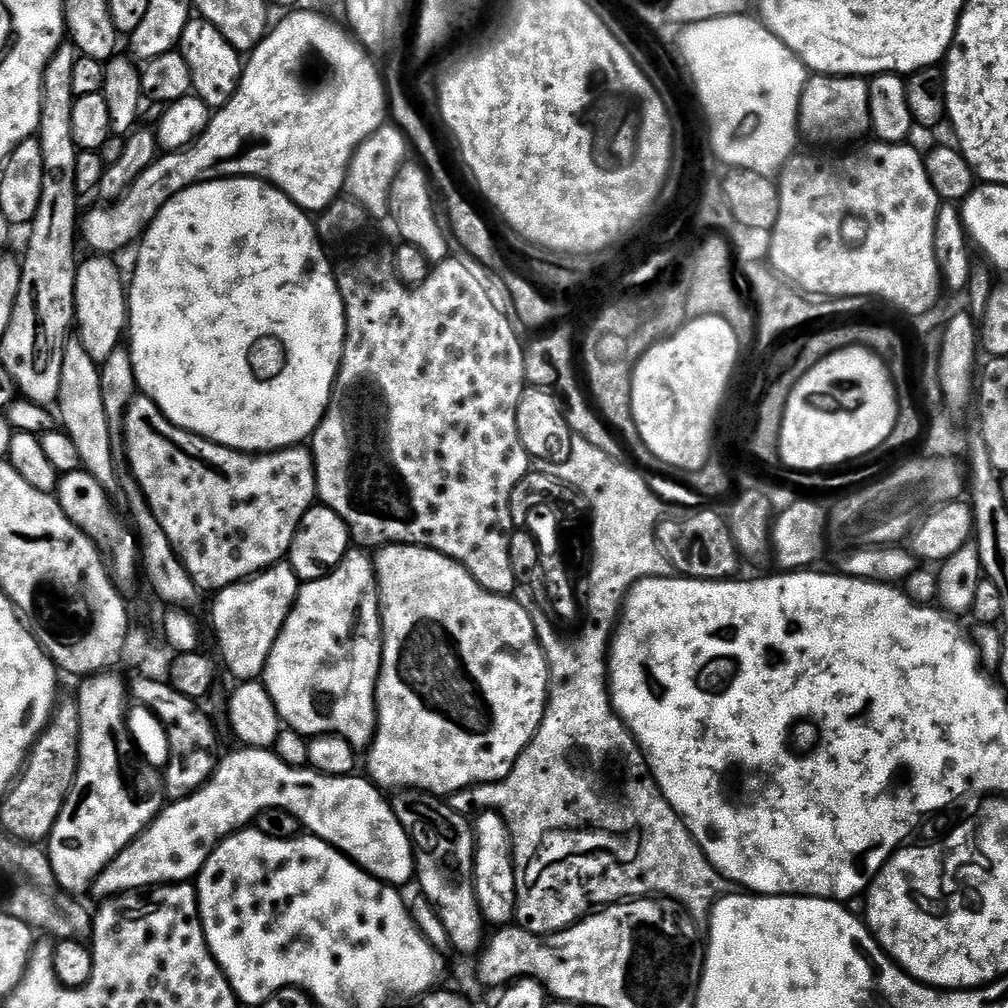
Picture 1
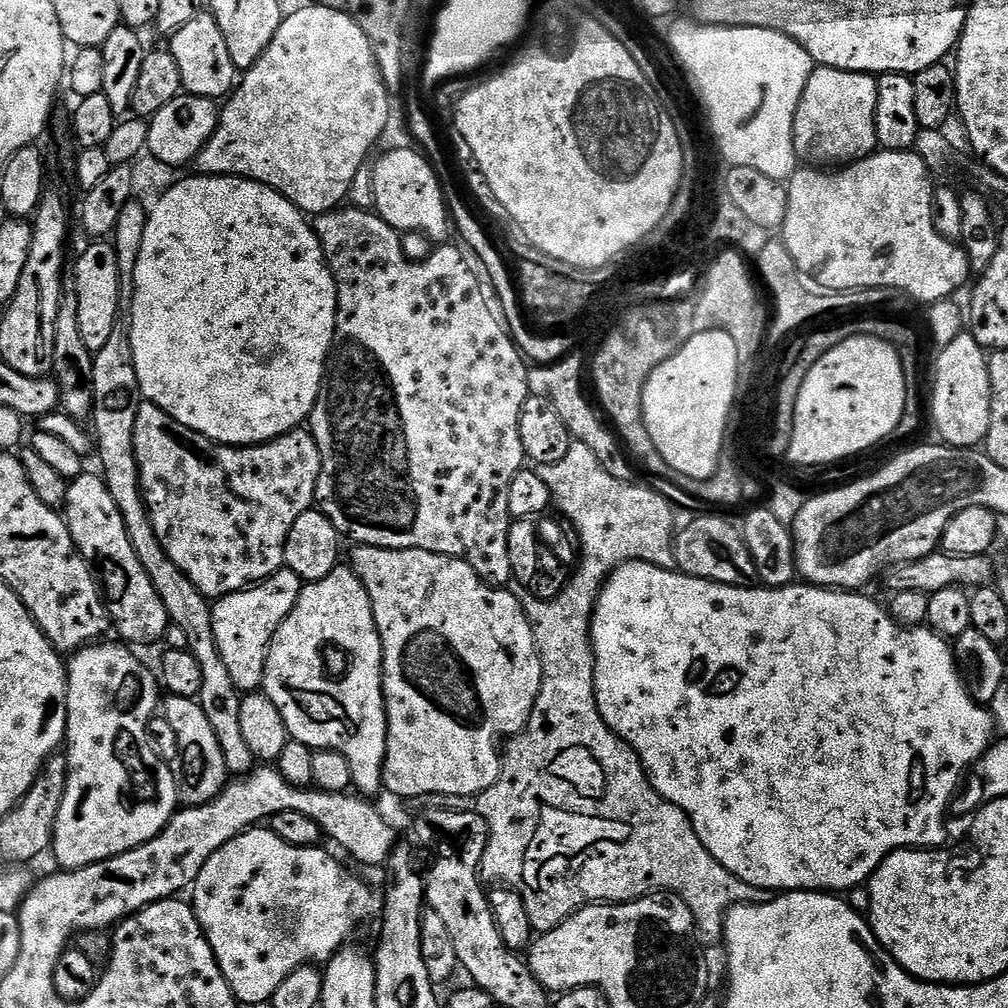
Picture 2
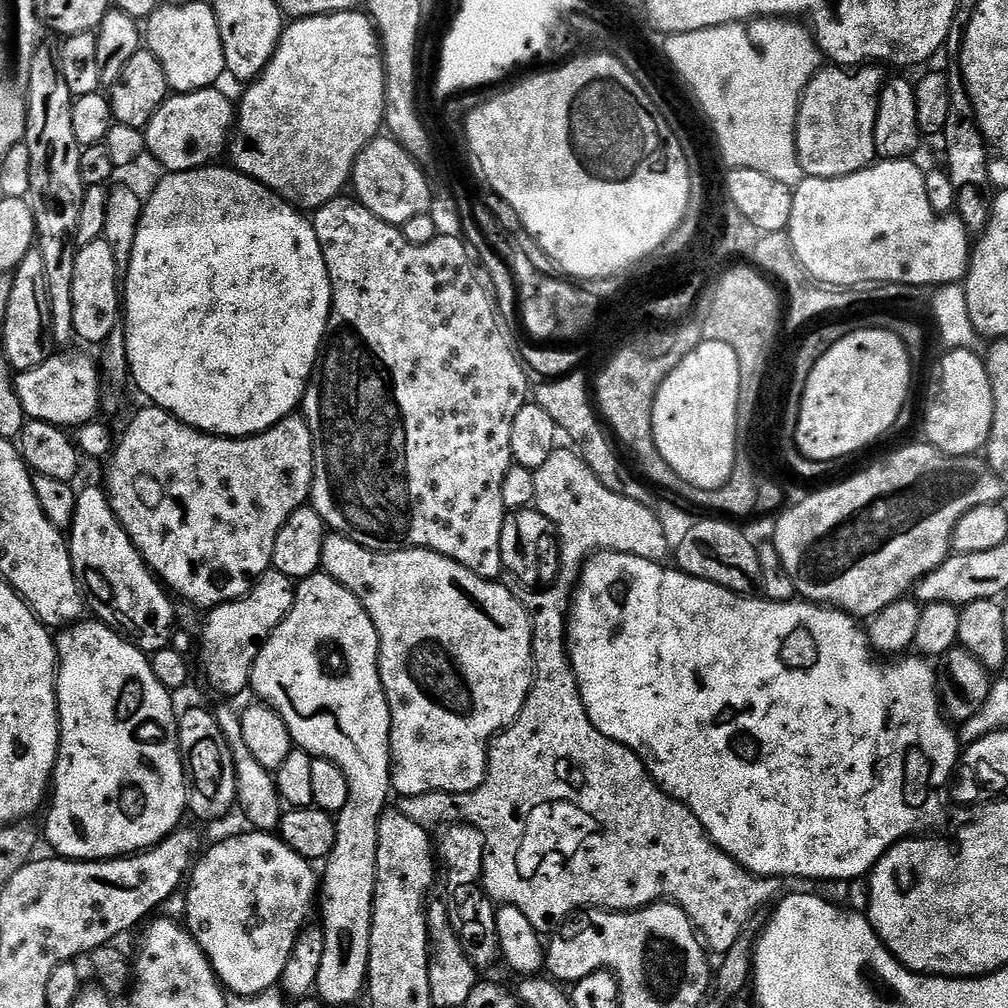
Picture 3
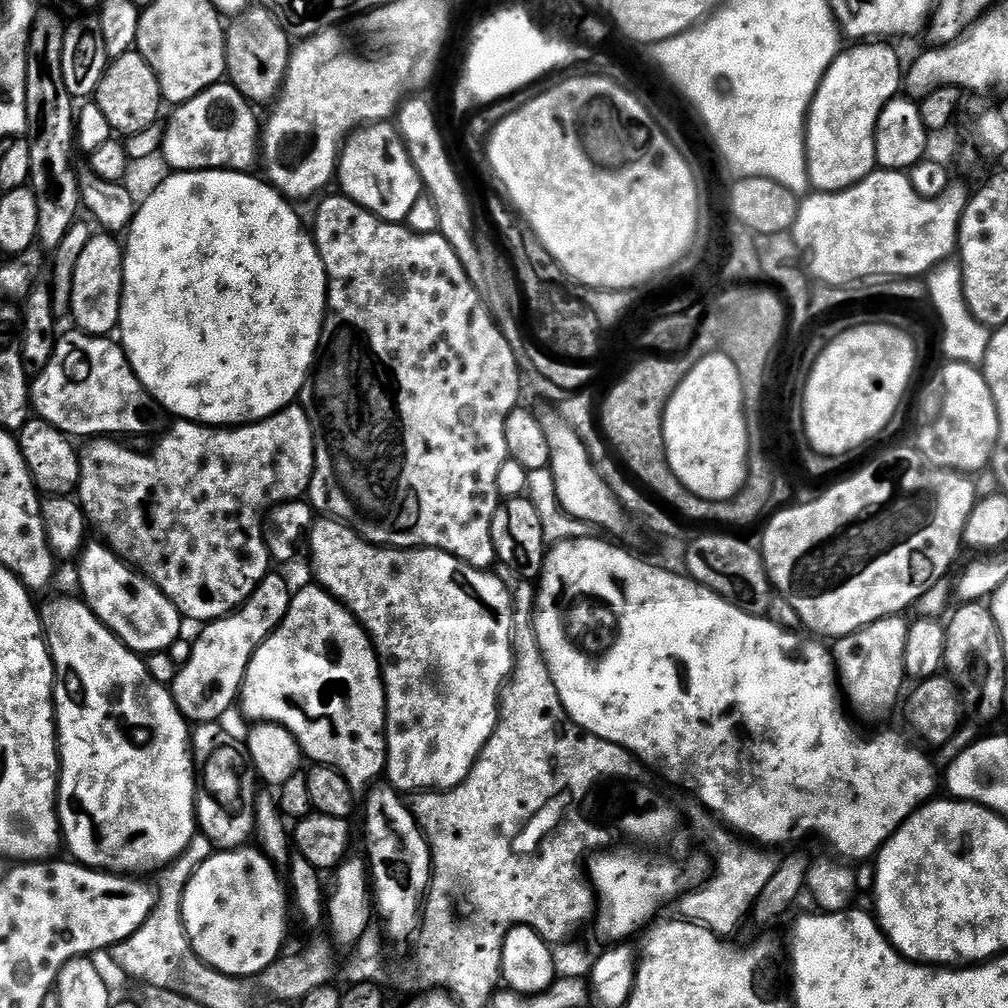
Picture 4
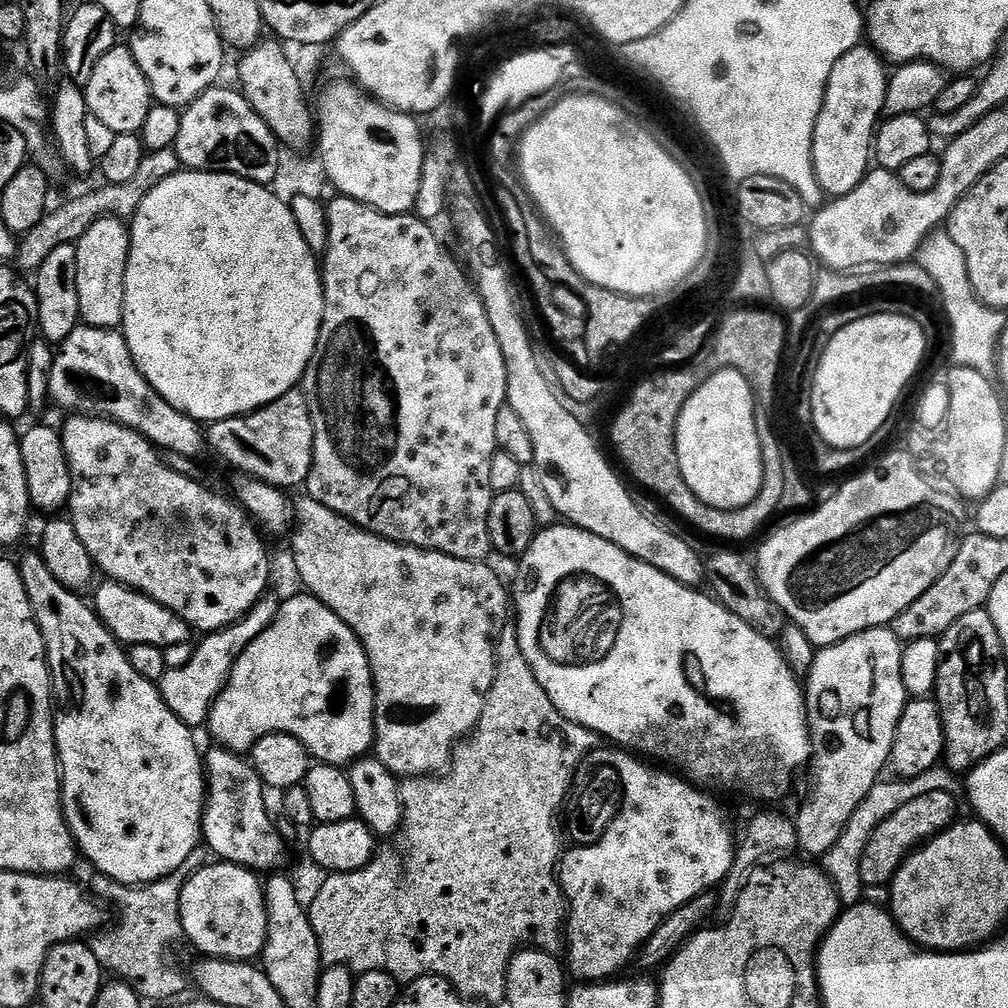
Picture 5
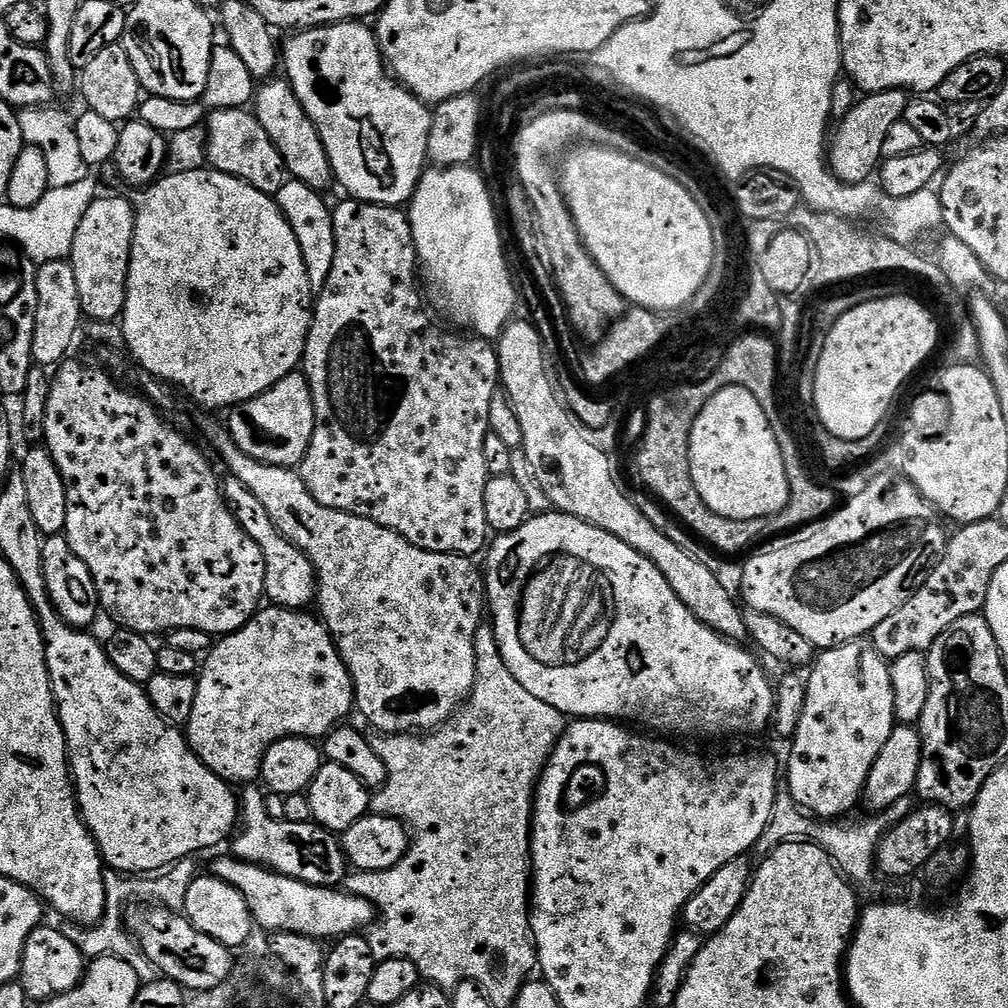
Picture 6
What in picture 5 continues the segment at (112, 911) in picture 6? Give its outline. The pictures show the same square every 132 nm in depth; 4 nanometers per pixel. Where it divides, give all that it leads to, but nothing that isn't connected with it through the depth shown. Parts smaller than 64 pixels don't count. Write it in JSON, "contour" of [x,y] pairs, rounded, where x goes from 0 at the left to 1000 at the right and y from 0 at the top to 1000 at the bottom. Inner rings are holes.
{"contour":[[[199,839],[191,843],[188,850],[185,851],[181,859],[170,868],[136,881],[118,877],[99,866],[92,868],[89,877],[92,885],[99,892],[111,895],[115,899],[119,914],[115,919],[109,919],[99,927],[94,926],[88,932],[88,940],[104,963],[113,964],[119,967],[116,969],[127,973],[135,987],[142,993],[167,992],[175,989],[185,980],[184,968],[165,956],[165,950],[167,940],[182,928],[179,897],[184,875],[196,862],[205,860],[207,855],[207,842]]]}

